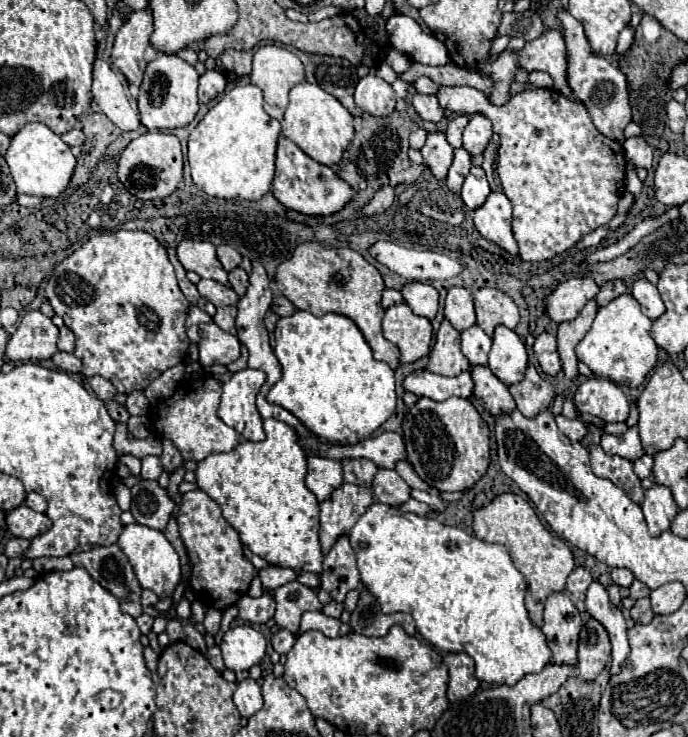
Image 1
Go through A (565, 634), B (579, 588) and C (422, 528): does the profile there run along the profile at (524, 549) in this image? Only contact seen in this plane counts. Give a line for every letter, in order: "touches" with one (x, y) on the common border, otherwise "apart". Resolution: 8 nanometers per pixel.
A: touches (544, 606)
B: touches (567, 577)
C: touches (518, 571)

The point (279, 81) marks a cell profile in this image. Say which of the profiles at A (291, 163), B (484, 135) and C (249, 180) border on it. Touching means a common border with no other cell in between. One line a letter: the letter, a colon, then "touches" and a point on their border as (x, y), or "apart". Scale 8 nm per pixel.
A: apart
B: apart
C: touches (263, 102)

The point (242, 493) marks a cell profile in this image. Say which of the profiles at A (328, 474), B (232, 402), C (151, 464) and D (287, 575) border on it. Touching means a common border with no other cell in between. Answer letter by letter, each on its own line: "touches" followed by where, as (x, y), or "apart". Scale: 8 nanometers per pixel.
A: touches (306, 485)
B: touches (258, 441)
C: apart
D: touches (281, 566)

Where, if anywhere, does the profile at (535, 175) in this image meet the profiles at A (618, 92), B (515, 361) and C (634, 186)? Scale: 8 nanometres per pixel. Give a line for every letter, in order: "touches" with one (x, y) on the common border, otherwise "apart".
A: touches (596, 127)
B: apart
C: touches (625, 179)

